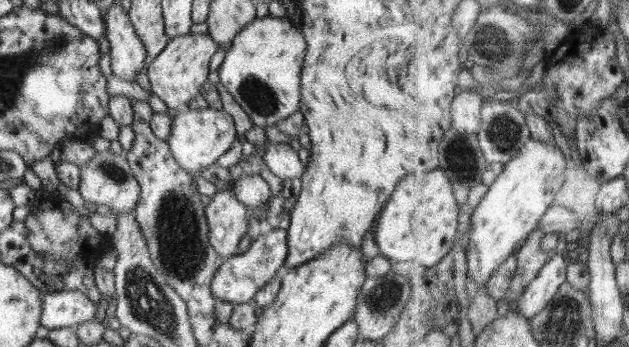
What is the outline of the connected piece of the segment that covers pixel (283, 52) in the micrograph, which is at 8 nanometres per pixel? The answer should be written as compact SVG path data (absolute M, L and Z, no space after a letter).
M287 17L254 18L254 21L243 27L238 35L233 38L233 42L227 51L218 69L219 77L222 85L234 96L240 107L247 111L254 125L265 128L299 111L301 105L301 71L303 59L307 52L307 43L299 26Z

